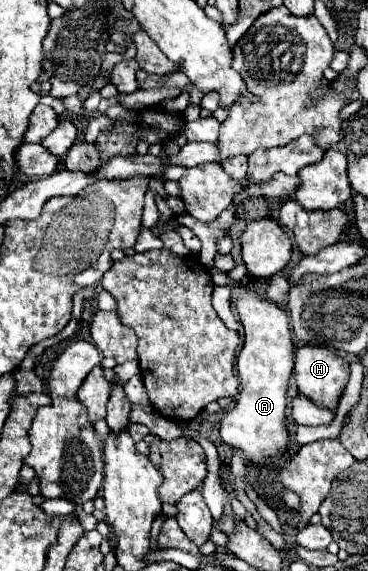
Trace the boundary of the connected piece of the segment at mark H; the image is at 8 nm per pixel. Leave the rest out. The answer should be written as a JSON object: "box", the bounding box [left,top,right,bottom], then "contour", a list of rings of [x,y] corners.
{"box":[295,345,349,409],"contour":[[[299,345],[295,349],[295,379],[297,379],[299,391],[307,395],[313,403],[335,409],[349,381],[349,363],[331,349],[315,347],[315,345]]]}

